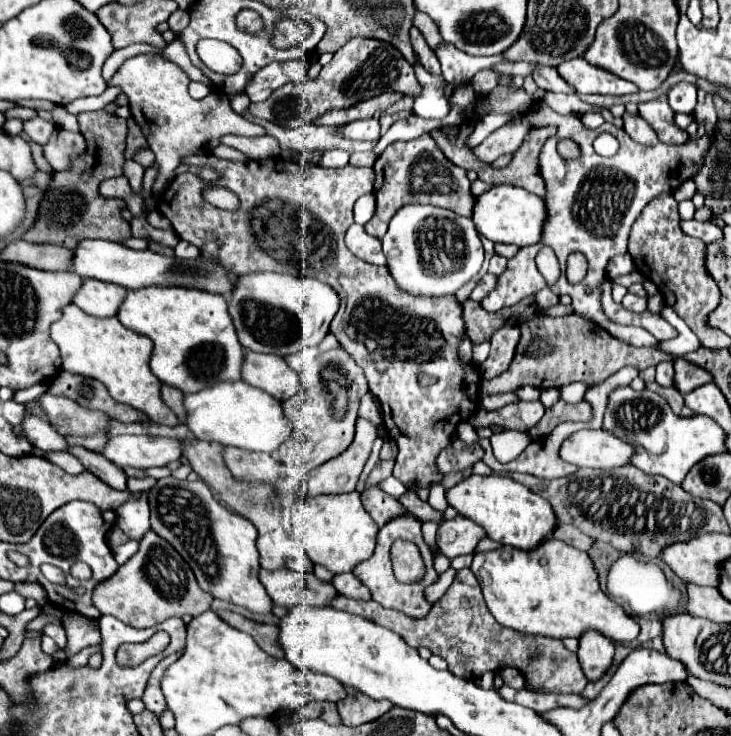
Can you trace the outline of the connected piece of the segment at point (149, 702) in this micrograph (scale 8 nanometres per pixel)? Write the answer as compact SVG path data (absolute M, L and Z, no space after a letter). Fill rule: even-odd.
M169 655L169 657L165 657L165 659L153 669L153 673L151 673L151 677L149 677L149 683L147 683L147 689L145 689L145 693L143 693L143 703L145 703L145 707L147 707L153 715L157 715L157 717L161 717L161 715L165 713L165 709L167 709L167 703L165 703L165 699L163 699L163 691L161 691L161 687L159 687L161 679L163 679L163 671L167 671L167 667L169 667L171 663L175 663L177 659L179 659L179 655Z

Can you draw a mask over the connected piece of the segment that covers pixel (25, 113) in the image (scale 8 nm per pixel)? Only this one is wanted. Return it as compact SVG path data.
M17 107L5 112L6 119L17 118L22 121L29 120L37 115L37 112L30 108Z

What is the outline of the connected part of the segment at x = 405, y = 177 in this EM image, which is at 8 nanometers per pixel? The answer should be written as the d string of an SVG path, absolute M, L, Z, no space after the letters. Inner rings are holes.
M423 133L411 141L395 141L391 143L375 161L375 215L365 223L365 231L373 237L383 237L387 225L397 209L409 203L429 203L437 207L445 207L455 211L457 215L471 217L471 207L475 207L475 197L471 193L471 183L467 173L455 167L445 159L443 151L439 151L435 139L429 133Z

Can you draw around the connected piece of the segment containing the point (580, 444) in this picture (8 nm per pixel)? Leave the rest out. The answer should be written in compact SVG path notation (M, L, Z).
M581 429L563 441L559 455L563 461L577 467L611 471L615 467L629 465L635 449L631 449L627 441L611 435L605 429Z

